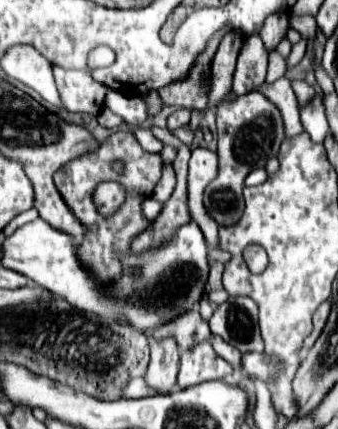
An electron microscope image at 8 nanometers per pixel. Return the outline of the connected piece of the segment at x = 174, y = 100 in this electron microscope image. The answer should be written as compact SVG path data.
M217 32L208 42L205 51L198 57L186 80L175 82L158 90L164 106L191 110L203 110L207 107L211 91L211 63L223 35L222 32Z

